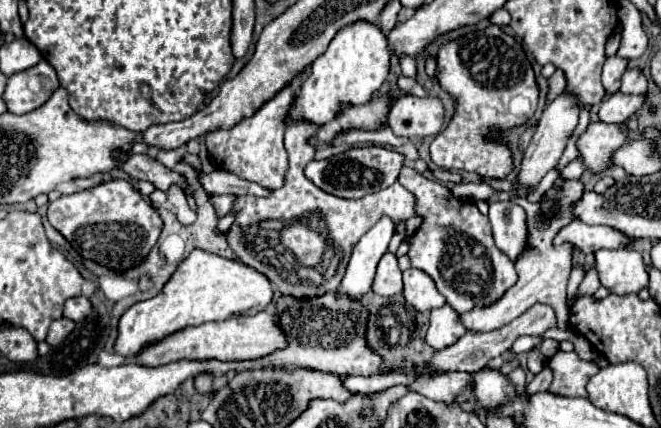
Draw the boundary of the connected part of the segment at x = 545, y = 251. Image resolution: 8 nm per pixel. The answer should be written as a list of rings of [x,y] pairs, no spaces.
[[[566,181],[564,187],[556,189],[552,187],[542,201],[538,203],[530,203],[528,209],[522,207],[528,215],[528,233],[530,239],[528,243],[532,243],[532,251],[528,251],[528,255],[522,255],[516,261],[516,273],[518,273],[518,281],[514,287],[510,287],[504,293],[504,299],[500,299],[500,303],[494,303],[492,307],[476,307],[476,311],[468,311],[460,315],[460,321],[464,323],[466,329],[472,331],[492,331],[498,329],[506,323],[510,323],[512,319],[520,317],[524,309],[536,305],[536,303],[544,303],[550,305],[556,311],[558,317],[558,327],[566,329],[568,327],[568,303],[566,303],[566,283],[572,271],[572,247],[568,245],[560,245],[554,247],[552,239],[556,235],[556,231],[564,225],[568,225],[574,217],[572,217],[572,203],[576,203],[576,199],[580,199],[584,191],[584,185],[580,181]]]

